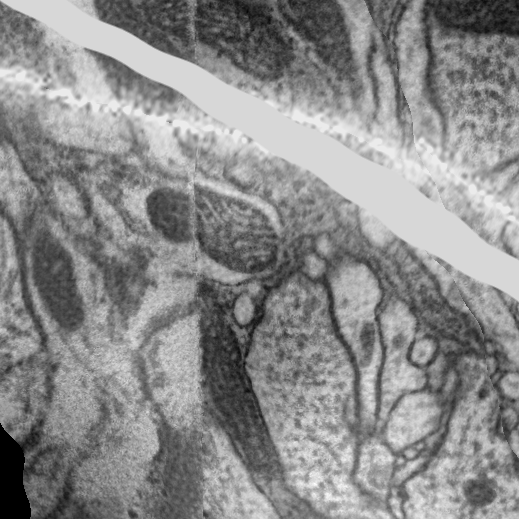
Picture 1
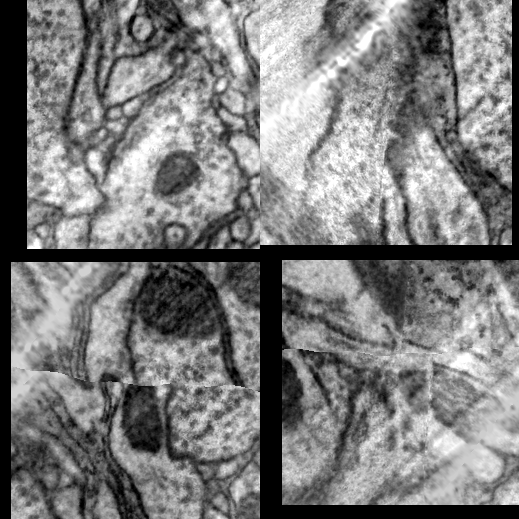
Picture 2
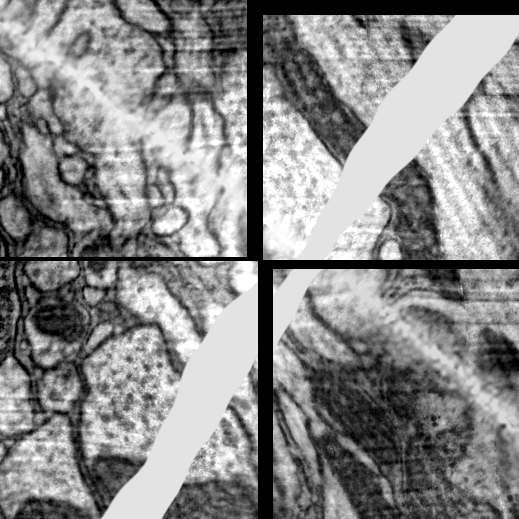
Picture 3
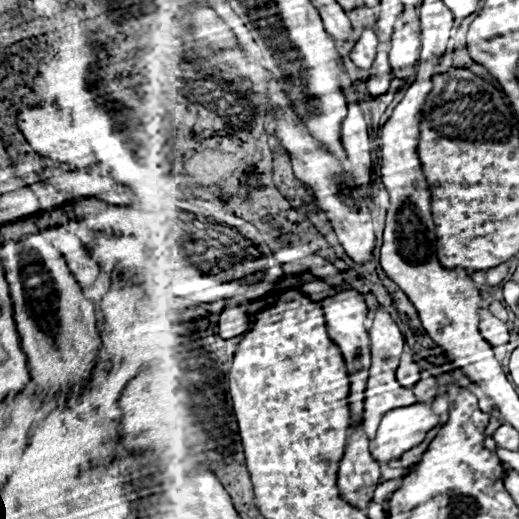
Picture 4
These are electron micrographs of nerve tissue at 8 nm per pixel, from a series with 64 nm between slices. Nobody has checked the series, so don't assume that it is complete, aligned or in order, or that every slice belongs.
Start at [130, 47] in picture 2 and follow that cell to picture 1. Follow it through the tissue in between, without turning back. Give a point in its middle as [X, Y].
[398, 378]

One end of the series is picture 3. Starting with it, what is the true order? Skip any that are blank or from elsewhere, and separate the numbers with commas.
3, 1, 4, 2

